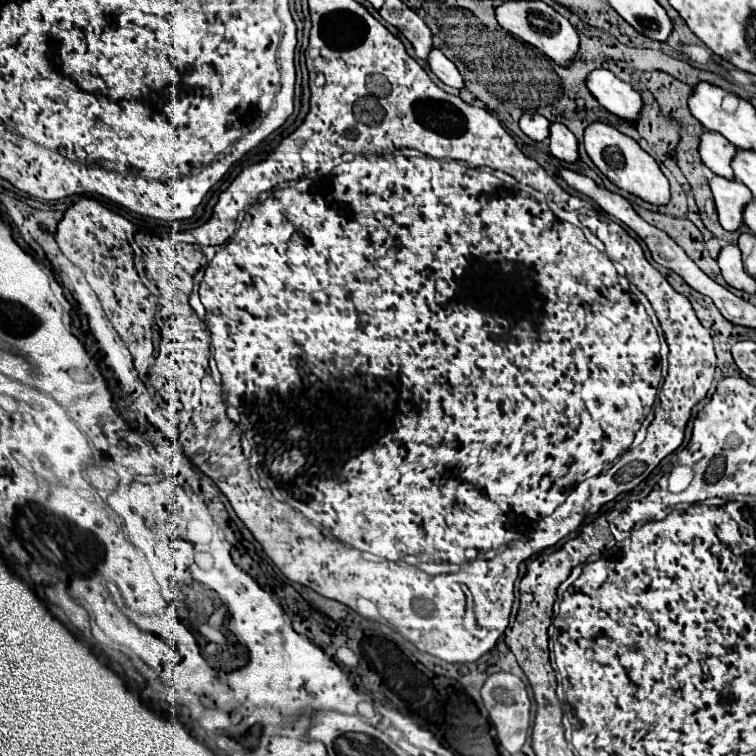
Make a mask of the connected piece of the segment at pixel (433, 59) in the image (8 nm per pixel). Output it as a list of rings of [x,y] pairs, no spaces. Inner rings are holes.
[[[432,47],[432,51],[430,51],[430,55],[428,55],[426,61],[428,61],[432,73],[434,73],[442,83],[446,83],[446,85],[450,85],[450,87],[458,87],[458,89],[464,87],[464,81],[462,81],[460,73],[458,73],[456,65],[454,65],[440,49]]]

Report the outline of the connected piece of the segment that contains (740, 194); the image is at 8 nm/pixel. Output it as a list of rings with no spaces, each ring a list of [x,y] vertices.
[[[714,175],[708,181],[716,199],[720,225],[728,231],[736,231],[742,225],[742,209],[752,199],[750,189],[742,181],[726,179],[722,175]]]

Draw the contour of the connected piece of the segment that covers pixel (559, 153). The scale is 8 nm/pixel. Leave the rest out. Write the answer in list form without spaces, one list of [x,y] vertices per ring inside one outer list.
[[[552,123],[550,125],[550,153],[566,163],[572,163],[578,159],[578,141],[574,133],[562,125],[562,123]]]

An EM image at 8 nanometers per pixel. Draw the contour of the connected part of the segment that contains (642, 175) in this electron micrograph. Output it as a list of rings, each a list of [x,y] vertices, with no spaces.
[[[594,121],[586,127],[584,131],[584,147],[586,153],[590,155],[592,163],[620,189],[634,193],[638,197],[642,197],[648,203],[654,205],[664,205],[670,199],[670,185],[668,179],[664,177],[664,173],[660,171],[658,163],[638,145],[638,141],[634,141],[632,137],[620,133],[618,129],[614,129],[612,125],[606,125],[602,121]]]

